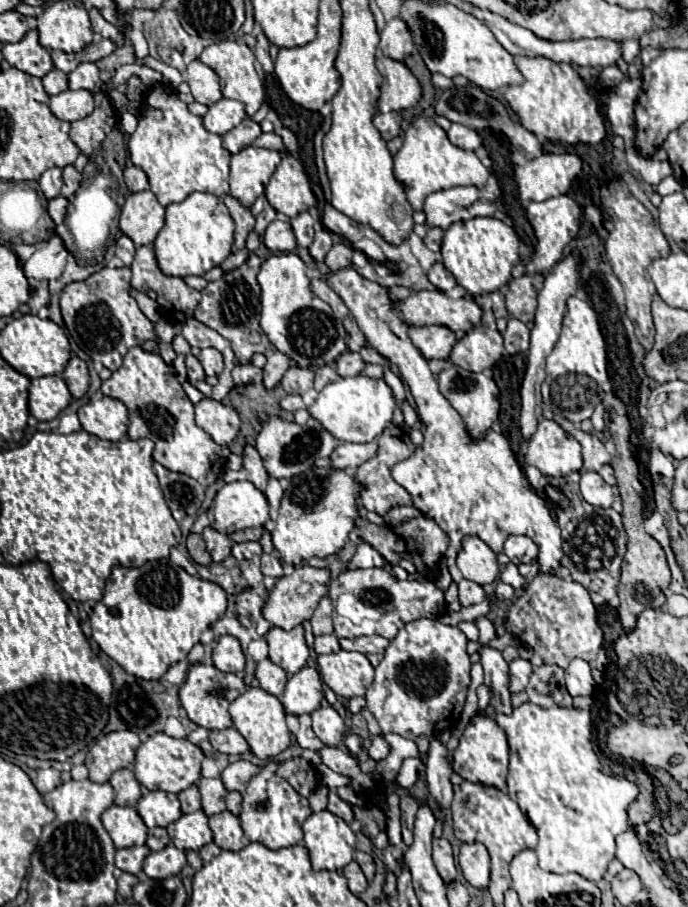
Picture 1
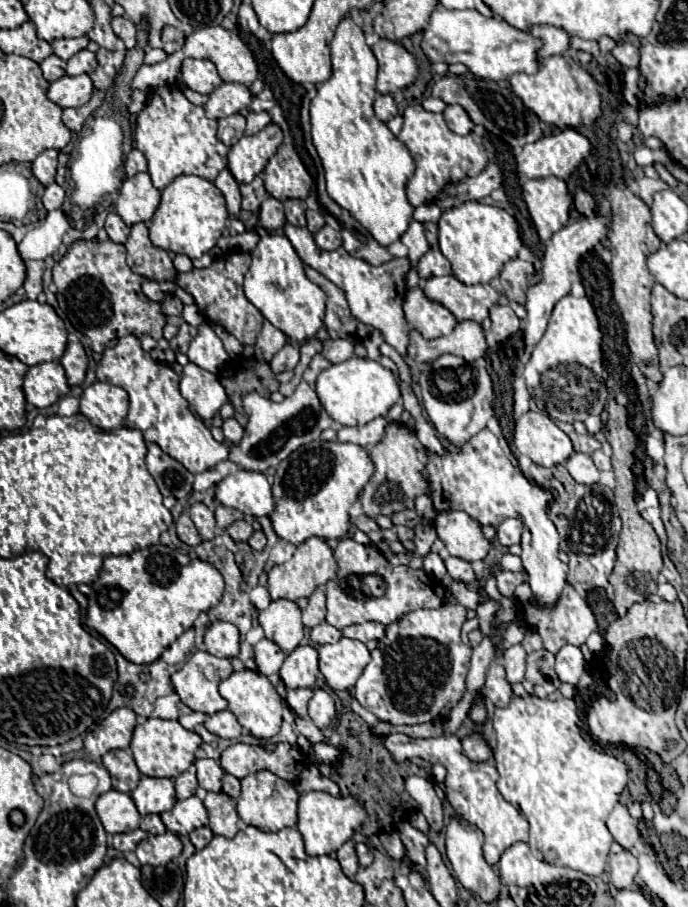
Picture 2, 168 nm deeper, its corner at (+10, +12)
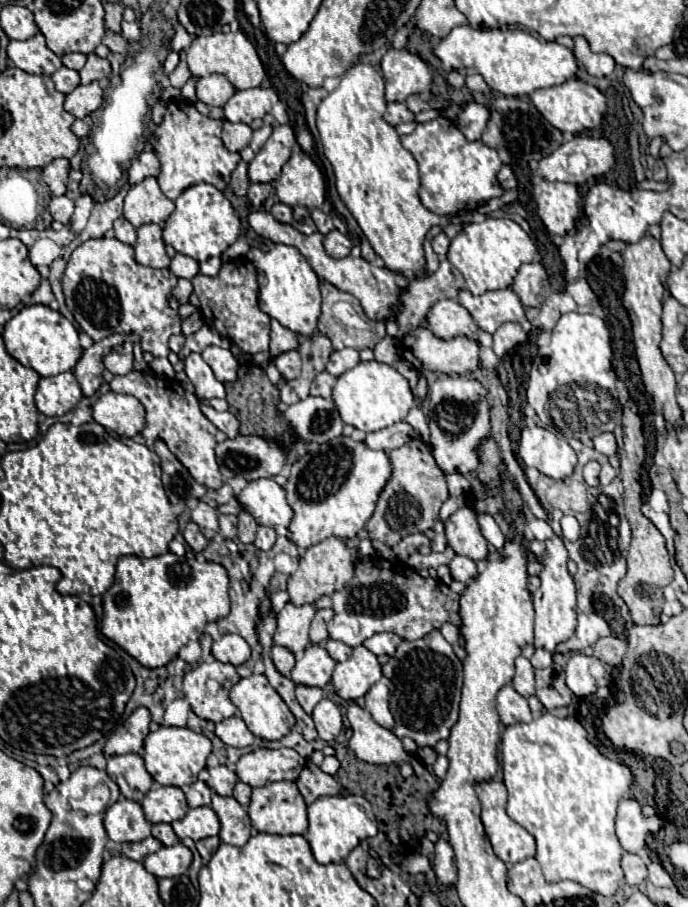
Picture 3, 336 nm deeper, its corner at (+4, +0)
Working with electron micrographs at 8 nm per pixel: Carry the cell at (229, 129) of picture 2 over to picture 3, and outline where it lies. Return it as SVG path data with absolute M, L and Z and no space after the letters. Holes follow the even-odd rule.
M224 122L224 132L222 132L222 142L230 152L242 152L252 138L252 128L248 124L232 124Z

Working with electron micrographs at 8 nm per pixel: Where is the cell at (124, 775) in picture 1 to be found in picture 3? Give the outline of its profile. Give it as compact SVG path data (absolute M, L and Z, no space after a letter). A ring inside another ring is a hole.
M124 754L108 758L108 776L118 784L124 798L140 802L152 788L152 776L144 768L144 760L138 754Z

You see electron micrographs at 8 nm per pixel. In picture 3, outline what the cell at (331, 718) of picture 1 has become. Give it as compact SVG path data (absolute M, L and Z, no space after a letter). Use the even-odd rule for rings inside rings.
M320 700L312 712L318 736L326 742L334 742L342 734L342 712L332 700Z

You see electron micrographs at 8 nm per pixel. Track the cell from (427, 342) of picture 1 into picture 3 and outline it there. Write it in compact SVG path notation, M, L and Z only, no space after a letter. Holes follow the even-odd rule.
M438 300L430 308L430 314L426 314L426 324L436 338L446 340L456 336L474 338L478 332L478 326L474 324L468 310L462 308L456 300Z

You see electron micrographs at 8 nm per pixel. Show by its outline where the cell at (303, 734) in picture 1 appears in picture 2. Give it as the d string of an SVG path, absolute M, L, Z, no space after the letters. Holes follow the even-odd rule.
M296 688L296 690L288 690L288 706L298 714L298 716L306 716L306 706L308 700L312 698L312 690L310 688Z

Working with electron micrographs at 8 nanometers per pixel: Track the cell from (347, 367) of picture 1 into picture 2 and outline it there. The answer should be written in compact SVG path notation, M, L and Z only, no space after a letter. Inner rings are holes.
M338 338L338 340L324 340L322 354L332 364L338 364L338 362L344 362L344 360L354 356L354 344L348 342L348 340L342 340L342 338Z

